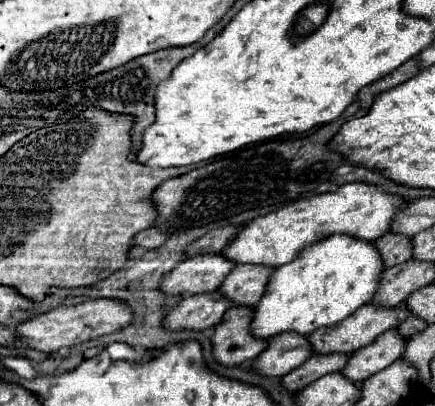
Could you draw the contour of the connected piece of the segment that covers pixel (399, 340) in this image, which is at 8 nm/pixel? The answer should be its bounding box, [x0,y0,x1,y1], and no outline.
[340,329,404,383]

